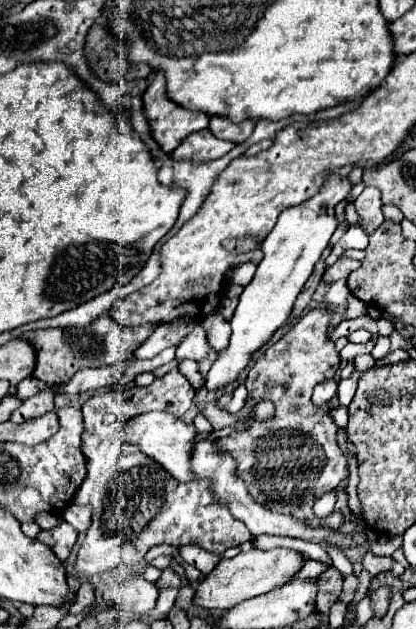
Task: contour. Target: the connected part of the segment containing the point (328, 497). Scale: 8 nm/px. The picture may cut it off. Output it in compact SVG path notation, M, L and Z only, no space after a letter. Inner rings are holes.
M326 492L316 504L314 504L314 512L318 518L326 518L328 514L334 512L334 504L336 504L336 492Z

